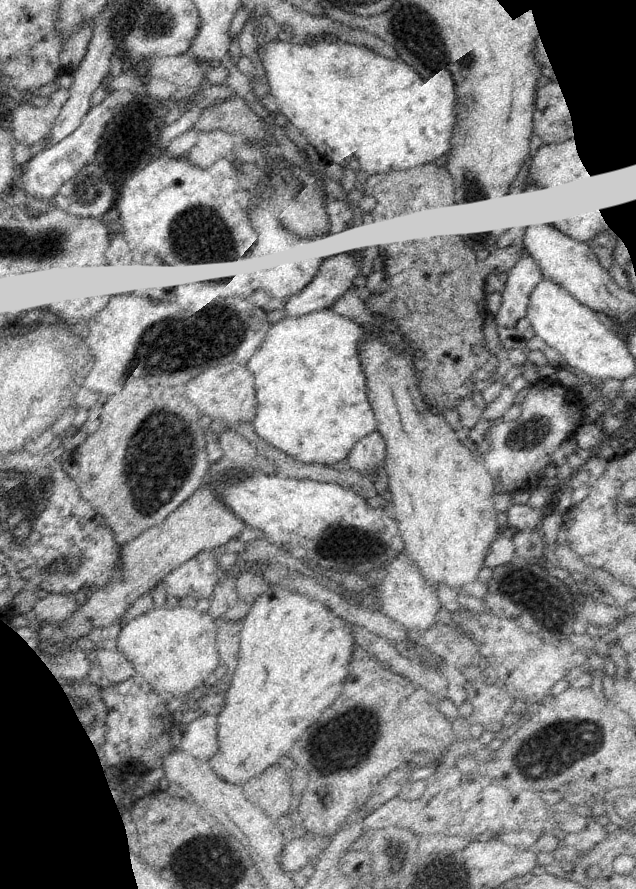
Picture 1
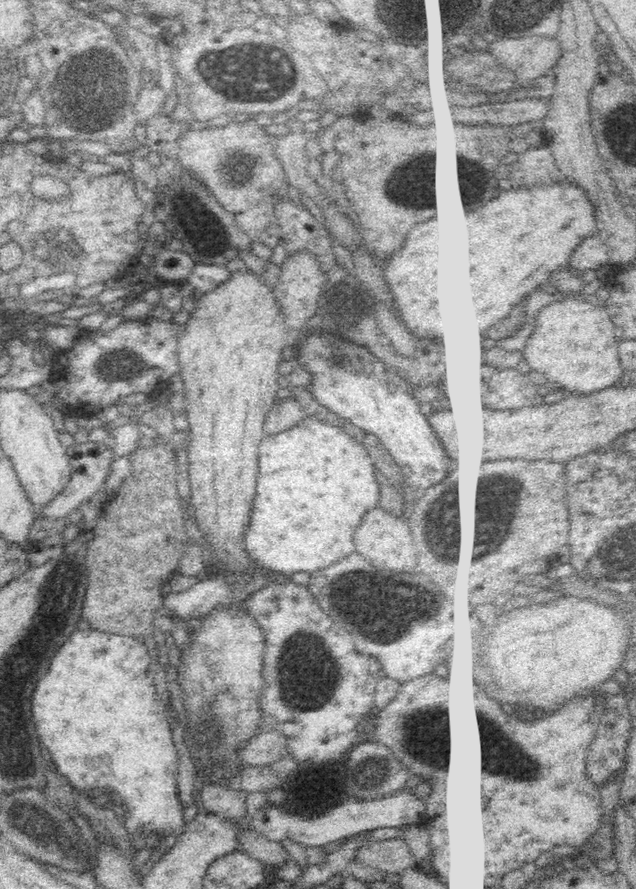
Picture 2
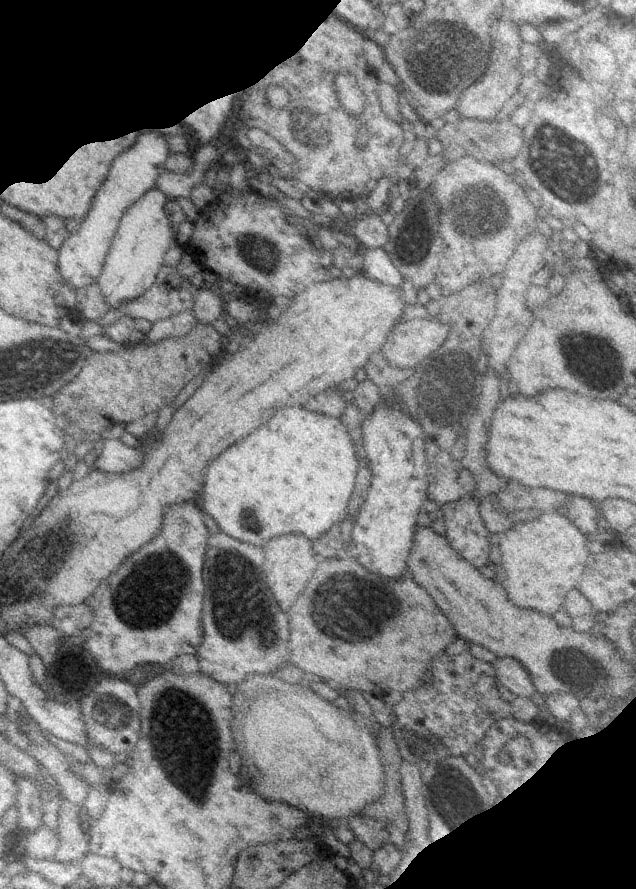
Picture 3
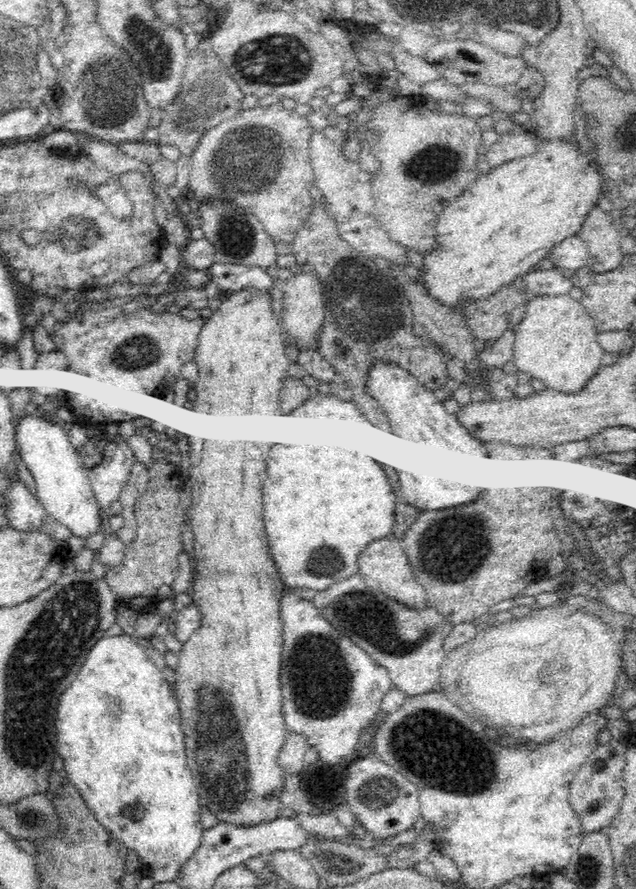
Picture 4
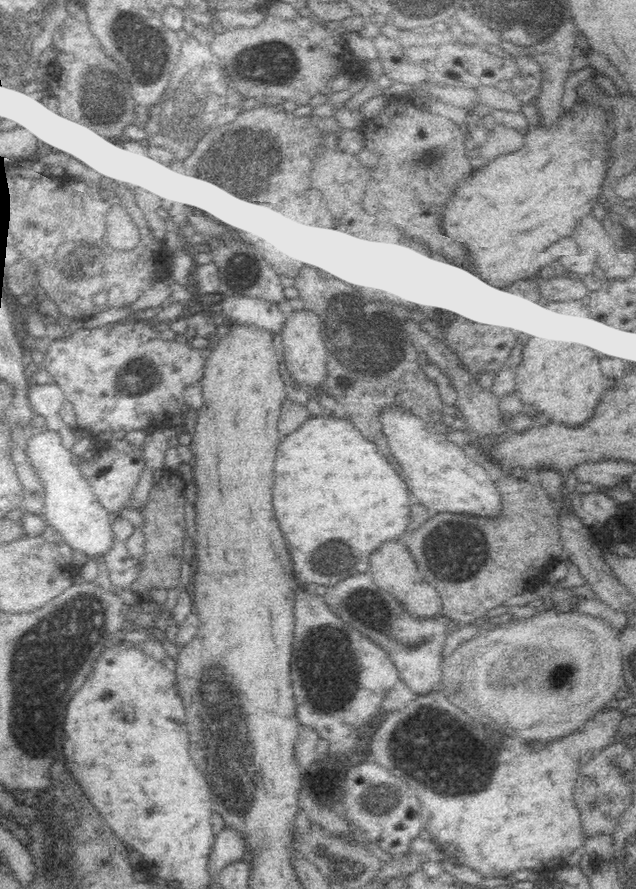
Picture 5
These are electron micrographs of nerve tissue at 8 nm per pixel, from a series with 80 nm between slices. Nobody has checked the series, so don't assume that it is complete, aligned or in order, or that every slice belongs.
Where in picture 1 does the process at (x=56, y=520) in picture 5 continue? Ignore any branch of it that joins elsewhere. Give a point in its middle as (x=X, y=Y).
(x=587, y=345)

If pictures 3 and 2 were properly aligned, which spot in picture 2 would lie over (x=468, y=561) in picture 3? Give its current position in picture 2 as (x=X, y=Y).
(x=522, y=406)

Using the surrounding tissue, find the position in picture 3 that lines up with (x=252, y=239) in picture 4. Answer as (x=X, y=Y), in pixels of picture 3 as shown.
(x=419, y=267)

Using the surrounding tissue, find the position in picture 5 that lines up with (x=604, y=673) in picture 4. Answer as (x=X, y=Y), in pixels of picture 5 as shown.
(x=610, y=674)

